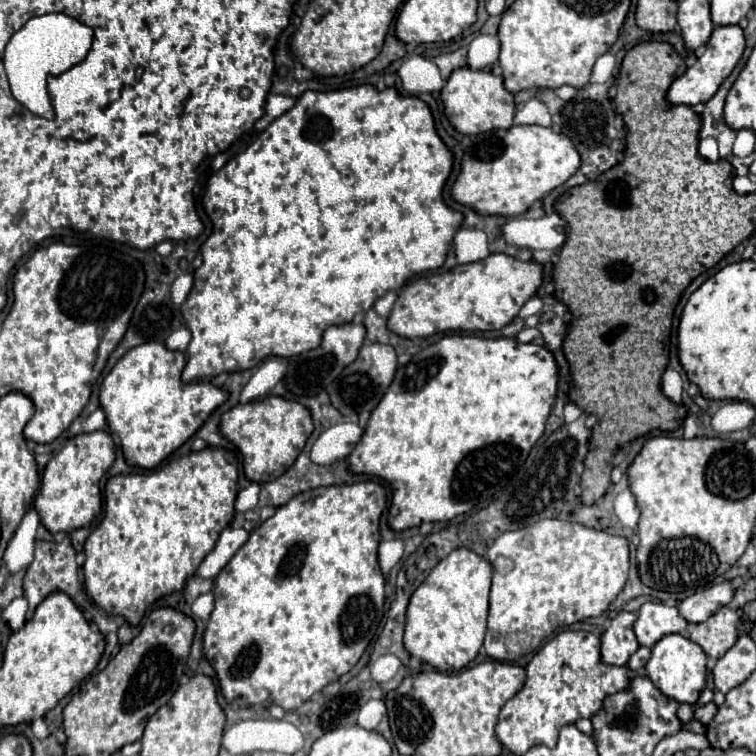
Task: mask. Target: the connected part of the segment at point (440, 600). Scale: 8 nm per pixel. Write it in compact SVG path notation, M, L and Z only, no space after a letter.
M461 547L441 559L409 599L403 637L407 653L445 673L467 667L477 657L487 631L489 589L491 565L471 549Z

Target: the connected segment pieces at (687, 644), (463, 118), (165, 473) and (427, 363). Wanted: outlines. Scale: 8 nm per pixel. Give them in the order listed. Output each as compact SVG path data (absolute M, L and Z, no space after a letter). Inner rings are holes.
M665 635L661 641L657 641L645 669L655 687L677 703L697 703L707 683L707 655L697 643L691 643L691 639L683 635Z
M469 67L455 69L441 91L441 99L449 123L455 127L455 131L463 135L507 129L513 125L513 115L515 115L513 95L503 87L503 79L489 71L471 71Z
M205 447L203 451L193 451L185 457L179 457L175 461L169 461L165 463L163 467L159 469L153 469L149 473L137 473L137 475L115 475L115 477L109 477L107 483L105 483L105 517L101 521L101 525L87 537L85 541L85 547L83 547L83 553L85 553L85 563L83 563L83 575L85 575L85 591L87 595L91 597L91 601L101 607L105 613L109 615L119 615L123 617L131 627L135 627L141 617L145 615L147 607L153 605L157 599L165 597L165 595L171 595L175 591L181 591L187 583L187 579L197 571L197 567L201 565L201 561L205 559L205 555L215 547L221 531L225 527L229 527L233 515L235 515L235 509L233 509L233 503L235 503L235 497L237 497L237 457L223 449L223 447Z
M445 335L441 341L425 347L407 365L397 369L395 379L391 381L383 399L371 411L371 417L369 417L367 427L363 431L363 437L359 439L355 449L349 453L347 469L355 475L359 475L359 473L377 475L391 485L393 495L391 495L391 505L389 505L389 513L387 513L387 523L393 531L405 531L411 527L419 527L425 521L431 521L431 523L449 521L461 513L471 511L475 505L491 499L517 473L517 469L527 459L529 449L535 445L535 441L545 431L547 417L549 417L551 407L555 403L555 395L557 395L557 363L547 347L541 347L535 343L519 343L511 337L481 339L481 337L469 337L469 335Z

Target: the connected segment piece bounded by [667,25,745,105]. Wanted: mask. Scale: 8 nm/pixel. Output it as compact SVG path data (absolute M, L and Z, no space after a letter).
M739 25L715 27L713 33L711 33L711 39L705 45L705 51L699 55L697 63L693 67L689 67L681 77L677 77L669 85L667 101L671 105L697 105L697 103L707 103L707 99L711 99L711 95L715 95L715 91L723 83L723 79L727 79L727 75L735 69L737 61L743 55L743 49L745 49L745 37L743 37L743 29Z

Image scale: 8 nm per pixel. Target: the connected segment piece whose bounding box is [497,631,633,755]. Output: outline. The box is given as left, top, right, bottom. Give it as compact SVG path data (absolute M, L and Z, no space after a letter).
M563 631L549 639L529 661L525 687L505 703L497 723L497 737L505 749L523 755L529 747L555 747L561 725L575 723L579 717L591 719L603 709L603 699L629 689L631 671L601 661L601 639L597 633Z

